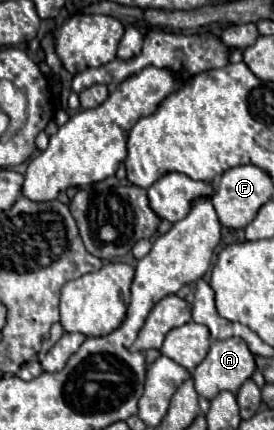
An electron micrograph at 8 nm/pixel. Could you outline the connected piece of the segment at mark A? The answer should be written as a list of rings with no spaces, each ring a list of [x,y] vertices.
[[[241,338],[217,340],[217,342],[211,344],[209,354],[205,356],[205,360],[193,372],[195,390],[197,390],[199,396],[203,396],[207,400],[213,400],[223,390],[237,392],[241,388],[241,384],[251,378],[253,370],[255,370],[255,356],[251,354],[251,350],[247,348],[247,344]]]

